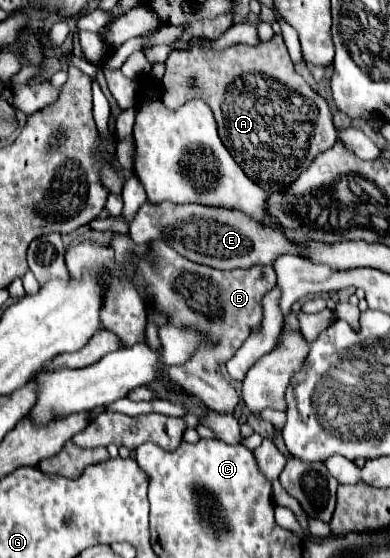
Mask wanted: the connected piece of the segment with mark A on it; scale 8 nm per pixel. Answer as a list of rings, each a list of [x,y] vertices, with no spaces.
[[[281,33],[270,42],[262,42],[258,46],[238,44],[224,49],[224,52],[212,52],[204,48],[172,52],[166,60],[162,86],[162,100],[172,110],[194,98],[200,98],[210,106],[224,146],[244,170],[244,174],[248,174],[250,180],[254,180],[266,194],[284,192],[320,152],[328,150],[336,142],[332,114],[326,100],[318,92],[314,92],[306,84],[306,80],[294,70]]]

